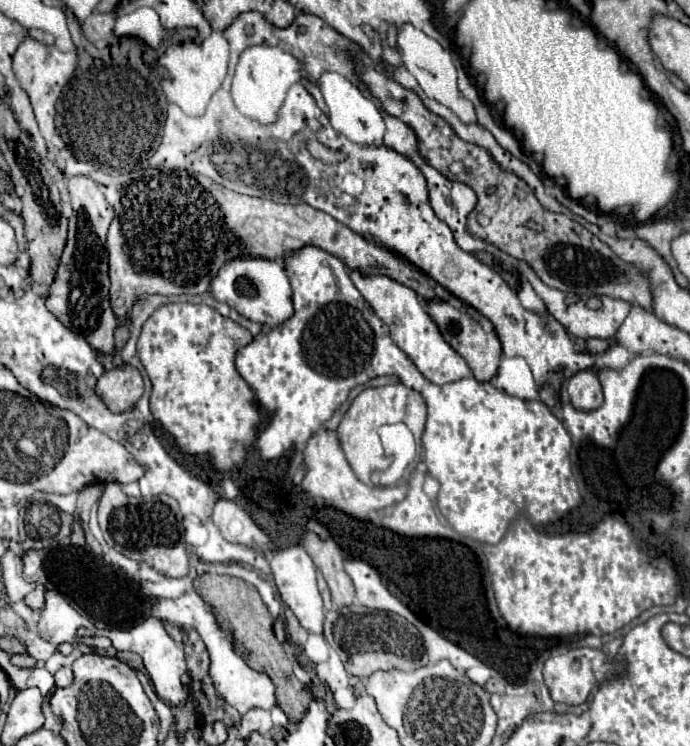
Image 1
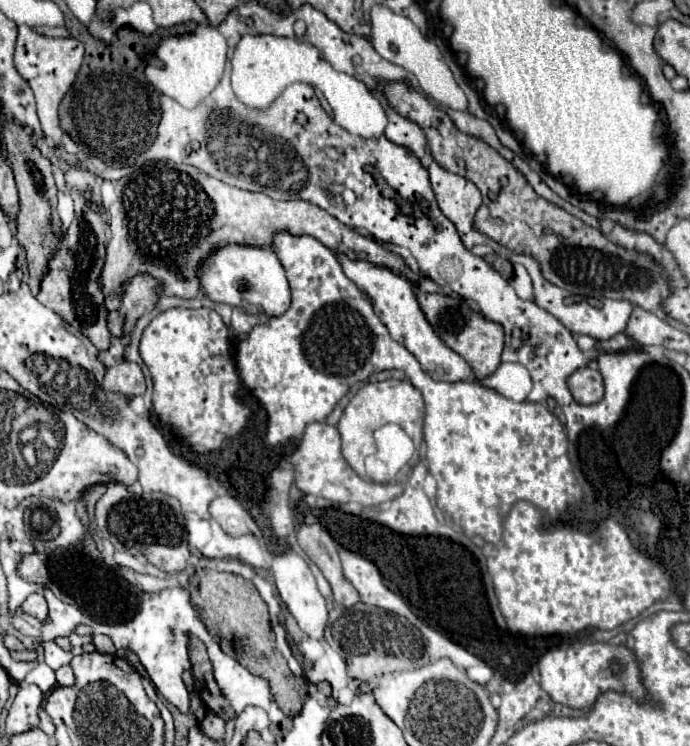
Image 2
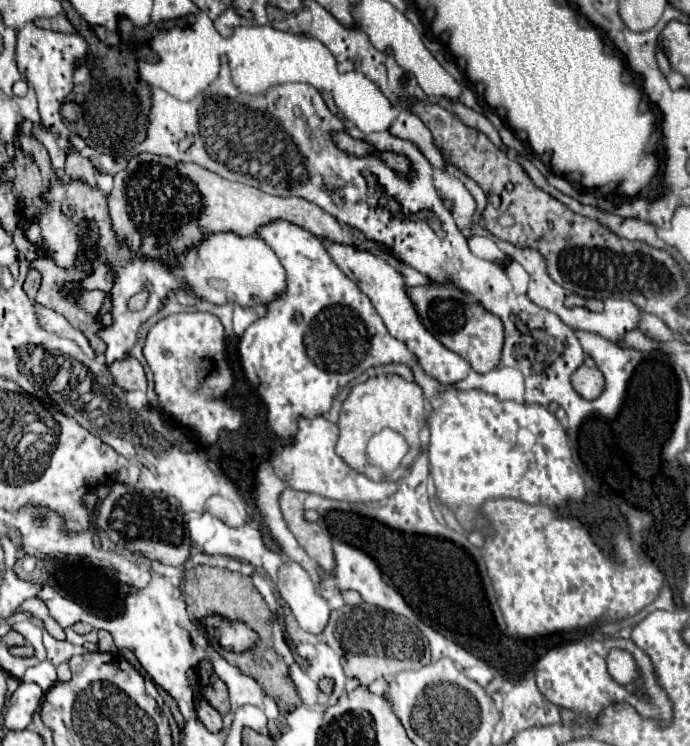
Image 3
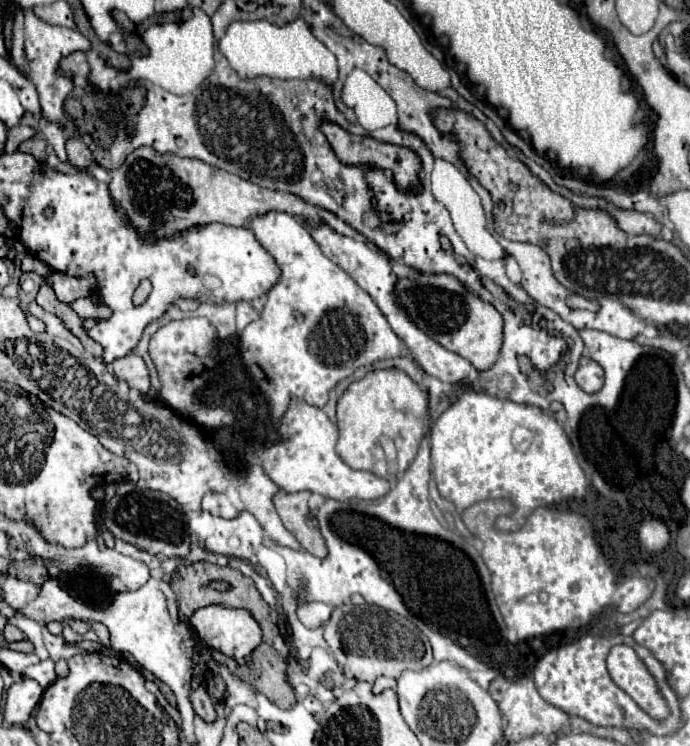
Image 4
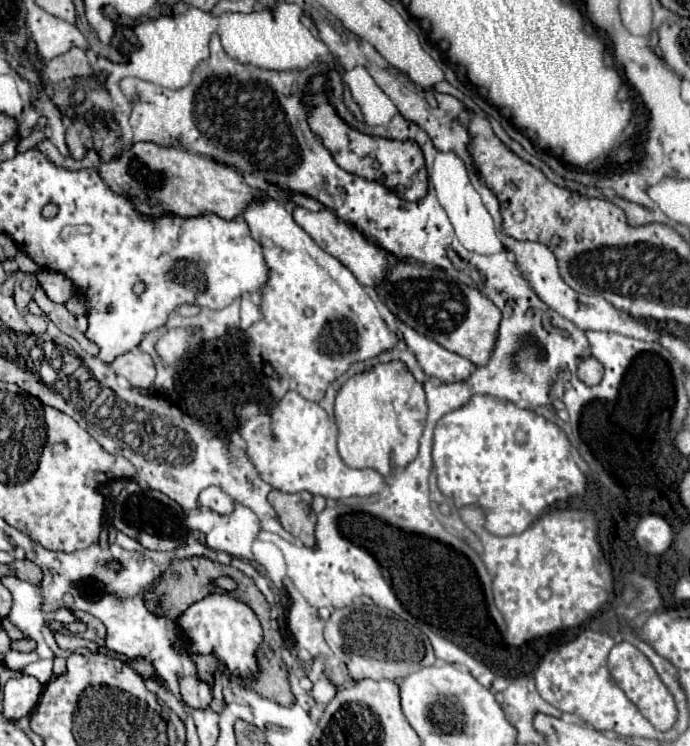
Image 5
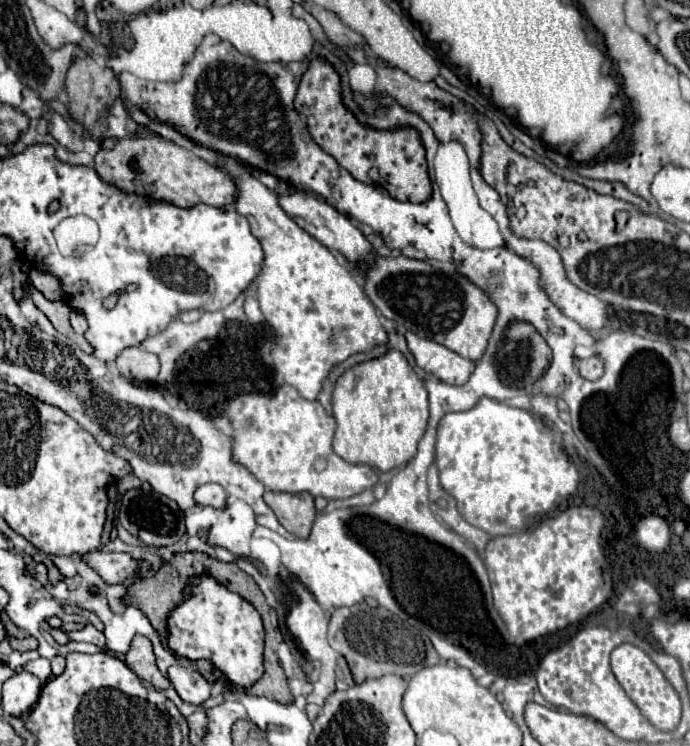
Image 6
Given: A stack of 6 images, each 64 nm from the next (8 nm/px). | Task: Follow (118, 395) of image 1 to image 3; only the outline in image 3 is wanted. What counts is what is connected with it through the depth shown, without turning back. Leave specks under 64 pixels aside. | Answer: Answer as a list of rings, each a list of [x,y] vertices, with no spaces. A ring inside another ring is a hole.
[[[126,356],[122,360],[116,360],[110,366],[110,374],[114,376],[118,386],[122,386],[126,390],[142,390],[142,392],[146,392],[146,374],[144,374],[142,364],[136,358]]]

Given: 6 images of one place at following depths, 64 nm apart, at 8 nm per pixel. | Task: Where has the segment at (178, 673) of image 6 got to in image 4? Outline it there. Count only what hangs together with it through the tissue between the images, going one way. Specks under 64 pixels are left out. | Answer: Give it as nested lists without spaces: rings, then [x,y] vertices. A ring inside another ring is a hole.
[[[194,684],[190,690],[190,702],[194,706],[194,712],[204,718],[206,722],[212,722],[216,718],[214,706],[212,706],[212,698],[208,694],[208,690],[202,684]]]

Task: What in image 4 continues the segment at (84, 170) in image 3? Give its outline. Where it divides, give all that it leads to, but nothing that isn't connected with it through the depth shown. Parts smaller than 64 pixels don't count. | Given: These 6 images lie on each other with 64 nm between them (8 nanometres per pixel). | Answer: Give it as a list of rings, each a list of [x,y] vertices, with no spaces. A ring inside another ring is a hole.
[[[72,136],[66,140],[66,152],[68,152],[68,162],[80,168],[88,168],[90,160],[92,160],[92,152],[90,148],[80,140],[80,136]]]

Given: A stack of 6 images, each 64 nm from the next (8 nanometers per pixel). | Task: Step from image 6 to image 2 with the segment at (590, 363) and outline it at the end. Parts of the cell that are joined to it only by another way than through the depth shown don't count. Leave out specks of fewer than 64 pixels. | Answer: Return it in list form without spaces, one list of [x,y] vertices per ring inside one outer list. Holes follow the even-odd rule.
[[[594,364],[578,368],[568,378],[568,388],[580,404],[594,404],[604,396],[604,380]]]

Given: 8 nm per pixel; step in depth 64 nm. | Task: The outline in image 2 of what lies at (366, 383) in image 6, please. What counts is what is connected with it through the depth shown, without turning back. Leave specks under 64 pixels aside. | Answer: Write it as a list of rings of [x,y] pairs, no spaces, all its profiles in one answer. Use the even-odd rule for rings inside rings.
[[[382,380],[382,382],[370,382],[364,384],[348,402],[348,406],[342,412],[342,418],[338,422],[338,432],[342,438],[342,456],[344,460],[354,468],[358,476],[364,480],[370,479],[364,468],[364,458],[374,452],[374,440],[372,434],[384,424],[400,424],[402,430],[412,440],[422,440],[422,426],[424,426],[424,400],[422,392],[408,384],[406,380]]]

